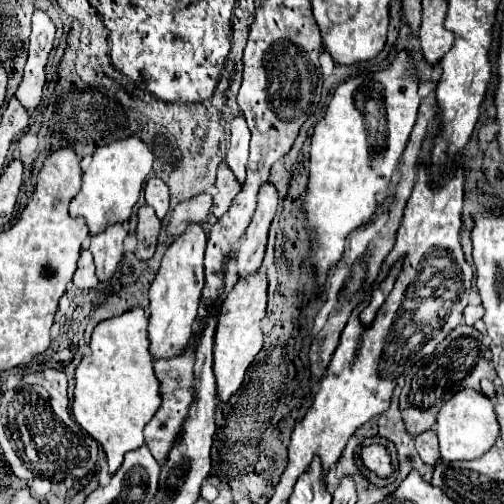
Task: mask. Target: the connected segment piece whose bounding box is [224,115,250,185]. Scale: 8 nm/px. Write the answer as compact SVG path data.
M238 115L232 121L232 141L230 141L230 149L226 153L224 163L228 165L228 169L232 169L236 181L242 185L244 177L246 177L246 161L248 161L248 145L250 145L250 137L248 137L248 127L242 115Z

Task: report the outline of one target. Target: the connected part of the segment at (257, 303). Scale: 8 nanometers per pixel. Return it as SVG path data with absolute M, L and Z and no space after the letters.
M260 271L244 279L238 279L234 289L226 295L220 307L216 337L214 337L214 377L216 377L216 393L220 403L226 403L240 389L246 369L262 349L260 321L266 311L266 287L268 279Z

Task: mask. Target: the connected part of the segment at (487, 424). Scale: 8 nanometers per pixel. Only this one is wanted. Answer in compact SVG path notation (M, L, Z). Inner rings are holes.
M462 389L446 405L442 405L436 421L436 435L440 439L440 457L444 461L470 461L482 457L498 437L498 421L492 401L476 389Z

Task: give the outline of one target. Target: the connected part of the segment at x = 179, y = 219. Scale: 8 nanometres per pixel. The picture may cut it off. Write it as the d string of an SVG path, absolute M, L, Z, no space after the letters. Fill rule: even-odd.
M208 193L196 195L196 197L186 199L186 201L180 201L172 211L172 219L166 225L166 233L176 239L180 233L184 233L184 229L190 223L194 223L194 221L204 223L208 219L210 207L212 207L212 197Z

